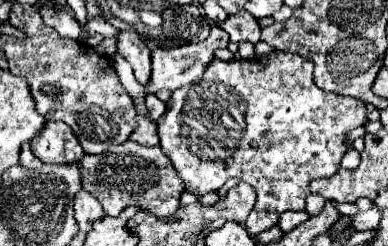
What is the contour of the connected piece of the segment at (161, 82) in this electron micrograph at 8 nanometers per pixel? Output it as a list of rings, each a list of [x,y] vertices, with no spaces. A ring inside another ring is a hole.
[[[212,25],[208,39],[204,39],[200,43],[186,43],[186,45],[172,47],[172,49],[152,51],[152,75],[150,75],[150,81],[144,87],[146,93],[158,93],[160,89],[176,91],[184,85],[200,81],[200,77],[204,75],[204,69],[214,61],[214,51],[228,47],[228,43],[230,43],[228,33],[224,29],[220,29],[218,25]]]

